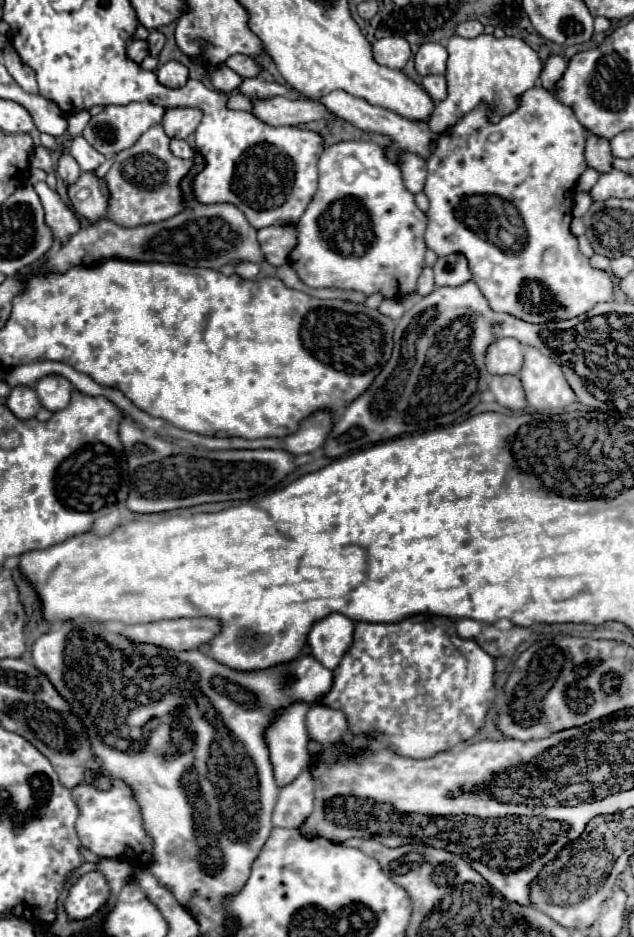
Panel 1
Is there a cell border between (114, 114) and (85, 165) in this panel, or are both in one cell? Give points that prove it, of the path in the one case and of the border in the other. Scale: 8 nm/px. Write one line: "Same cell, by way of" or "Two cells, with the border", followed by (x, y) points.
Two cells, with the border (82, 134), (82, 137), (107, 159)

